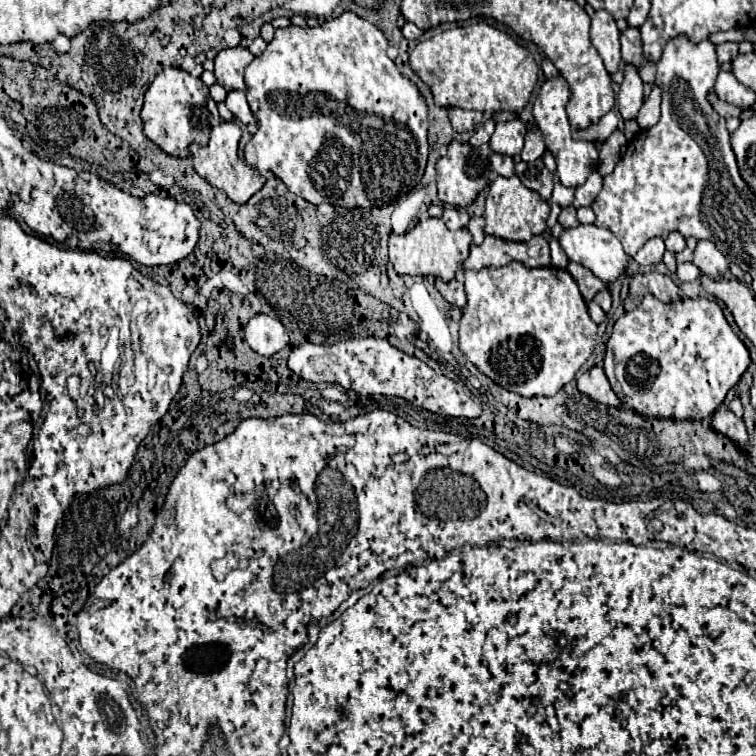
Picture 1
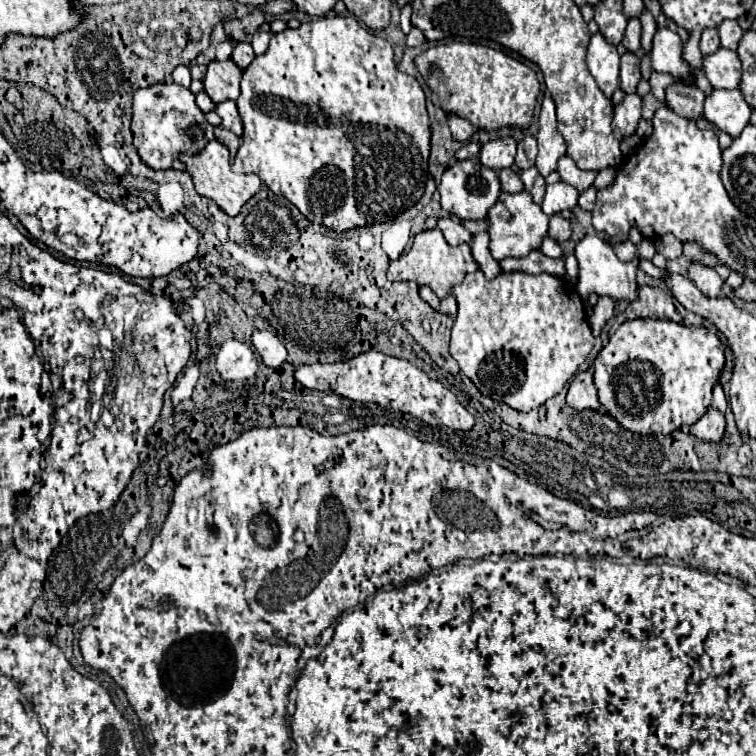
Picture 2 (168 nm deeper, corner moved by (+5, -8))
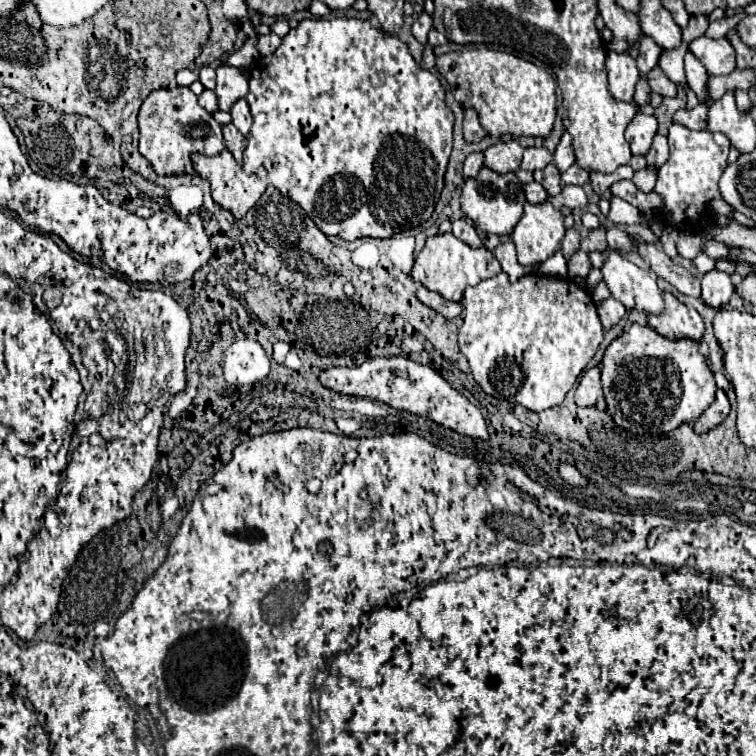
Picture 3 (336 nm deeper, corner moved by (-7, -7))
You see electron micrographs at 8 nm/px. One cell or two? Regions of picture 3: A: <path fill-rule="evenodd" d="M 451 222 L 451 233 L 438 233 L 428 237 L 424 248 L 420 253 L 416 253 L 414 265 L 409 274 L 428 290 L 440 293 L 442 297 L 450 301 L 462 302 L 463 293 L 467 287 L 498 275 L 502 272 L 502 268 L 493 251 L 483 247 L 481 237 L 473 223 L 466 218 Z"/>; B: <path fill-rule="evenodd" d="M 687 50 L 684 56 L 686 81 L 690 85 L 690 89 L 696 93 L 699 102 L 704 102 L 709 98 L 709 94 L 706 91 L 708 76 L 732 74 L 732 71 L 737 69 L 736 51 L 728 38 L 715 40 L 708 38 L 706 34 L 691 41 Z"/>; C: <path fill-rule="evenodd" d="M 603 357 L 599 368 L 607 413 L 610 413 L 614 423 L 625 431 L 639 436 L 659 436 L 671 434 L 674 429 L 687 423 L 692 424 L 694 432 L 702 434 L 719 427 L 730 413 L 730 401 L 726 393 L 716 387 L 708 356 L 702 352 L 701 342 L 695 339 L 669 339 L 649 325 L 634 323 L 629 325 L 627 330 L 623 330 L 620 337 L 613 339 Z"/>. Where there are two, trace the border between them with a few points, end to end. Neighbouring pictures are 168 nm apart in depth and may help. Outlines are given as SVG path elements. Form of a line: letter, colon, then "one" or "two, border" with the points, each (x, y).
A: two, border (452, 232), (470, 246), (482, 246)
B: two, border (689, 47), (700, 61), (709, 75)
C: two, border (717, 388), (713, 400), (692, 423)

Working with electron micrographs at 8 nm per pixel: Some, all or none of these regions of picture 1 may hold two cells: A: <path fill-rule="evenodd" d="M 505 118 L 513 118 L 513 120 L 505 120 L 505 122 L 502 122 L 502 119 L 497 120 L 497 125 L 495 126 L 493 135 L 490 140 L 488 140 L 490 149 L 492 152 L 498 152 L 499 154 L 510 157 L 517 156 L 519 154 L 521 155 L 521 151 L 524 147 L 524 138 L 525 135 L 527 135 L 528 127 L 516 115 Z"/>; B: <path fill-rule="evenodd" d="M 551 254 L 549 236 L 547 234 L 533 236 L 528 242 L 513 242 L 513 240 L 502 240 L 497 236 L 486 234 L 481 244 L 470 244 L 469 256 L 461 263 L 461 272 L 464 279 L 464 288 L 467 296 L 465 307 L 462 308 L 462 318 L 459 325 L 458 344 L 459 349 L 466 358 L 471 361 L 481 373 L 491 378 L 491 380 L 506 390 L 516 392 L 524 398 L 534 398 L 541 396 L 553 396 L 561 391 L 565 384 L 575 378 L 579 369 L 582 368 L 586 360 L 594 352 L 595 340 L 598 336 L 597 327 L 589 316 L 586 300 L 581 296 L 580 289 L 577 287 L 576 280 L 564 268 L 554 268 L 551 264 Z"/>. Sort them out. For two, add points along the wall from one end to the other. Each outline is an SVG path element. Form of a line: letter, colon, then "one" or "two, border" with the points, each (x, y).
A: one
B: two, border (552, 265), (529, 268), (520, 261), (510, 261), (498, 267), (469, 268), (462, 272)

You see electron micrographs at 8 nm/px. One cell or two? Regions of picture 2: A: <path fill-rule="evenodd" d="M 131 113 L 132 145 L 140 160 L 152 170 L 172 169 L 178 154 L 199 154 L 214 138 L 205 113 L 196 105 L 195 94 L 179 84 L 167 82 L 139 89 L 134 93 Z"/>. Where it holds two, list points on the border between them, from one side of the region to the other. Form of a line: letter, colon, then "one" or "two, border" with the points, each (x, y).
A: one

